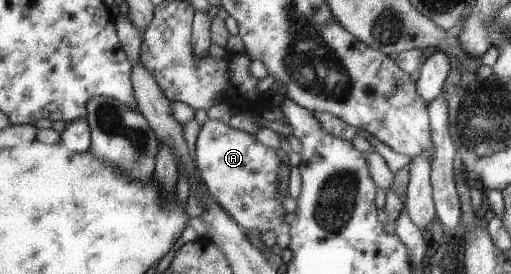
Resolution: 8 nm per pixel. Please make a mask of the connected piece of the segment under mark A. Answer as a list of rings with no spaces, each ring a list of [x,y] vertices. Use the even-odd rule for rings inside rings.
[[[208,120],[198,131],[196,137],[196,163],[208,191],[215,197],[245,231],[257,229],[259,233],[287,231],[290,225],[283,223],[287,210],[284,206],[284,197],[279,191],[279,169],[281,169],[281,157],[276,149],[270,148],[255,139],[254,134],[242,130],[233,129],[224,121]]]

